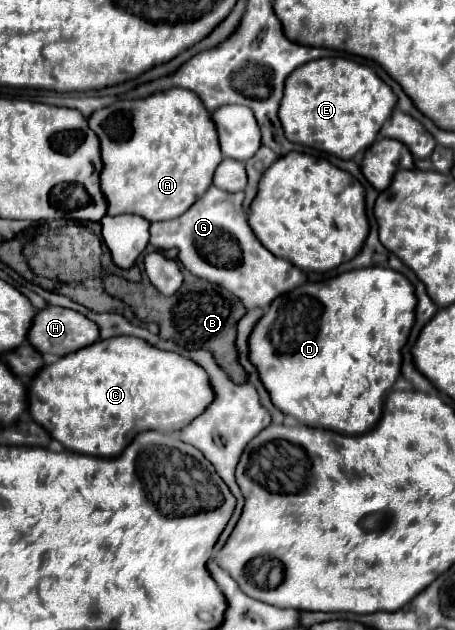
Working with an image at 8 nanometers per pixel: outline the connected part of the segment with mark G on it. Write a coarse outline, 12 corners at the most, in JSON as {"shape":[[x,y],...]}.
{"shape":[[206,190],[150,244],[246,308],[306,282],[246,224],[244,192]]}

